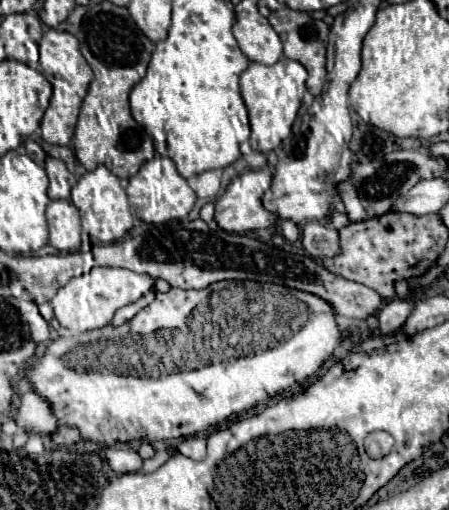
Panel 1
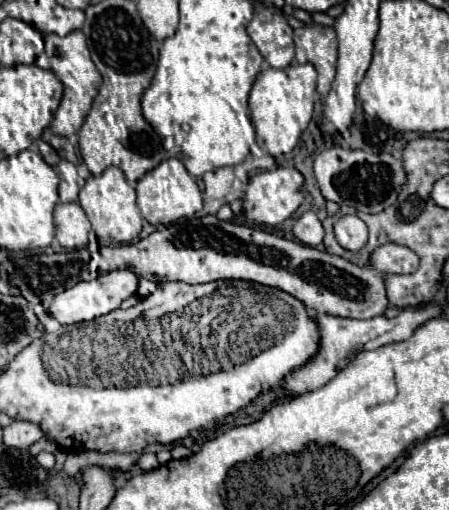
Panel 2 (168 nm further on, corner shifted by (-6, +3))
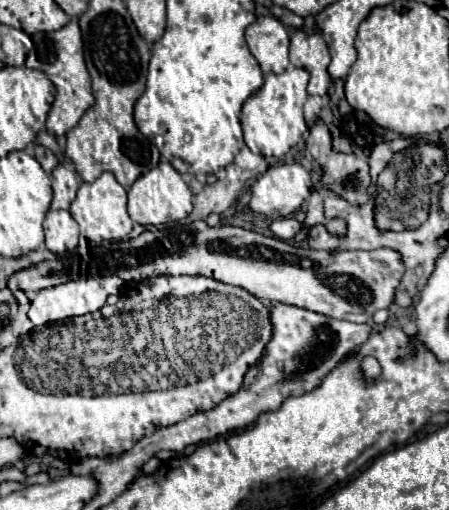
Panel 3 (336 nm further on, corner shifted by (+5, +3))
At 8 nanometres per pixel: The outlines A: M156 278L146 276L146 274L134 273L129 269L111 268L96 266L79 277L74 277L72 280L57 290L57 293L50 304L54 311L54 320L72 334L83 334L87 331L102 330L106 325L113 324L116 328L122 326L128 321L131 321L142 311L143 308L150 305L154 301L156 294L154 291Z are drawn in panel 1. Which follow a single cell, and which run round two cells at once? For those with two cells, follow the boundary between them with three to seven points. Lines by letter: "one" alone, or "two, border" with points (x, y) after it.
A: two, border (153, 291), (122, 306), (112, 316), (112, 322)

